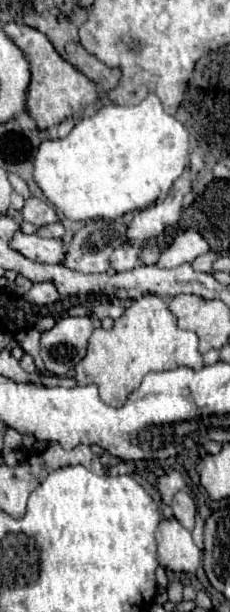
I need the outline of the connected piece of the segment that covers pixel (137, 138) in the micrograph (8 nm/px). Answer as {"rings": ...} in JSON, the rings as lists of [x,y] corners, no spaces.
{"rings":[[[149,93],[137,105],[103,105],[95,115],[81,119],[73,131],[63,139],[47,139],[39,145],[35,157],[35,181],[43,195],[73,221],[85,219],[117,219],[129,211],[145,209],[159,195],[167,193],[173,181],[185,171],[187,165],[189,133],[169,115],[159,97]]]}

